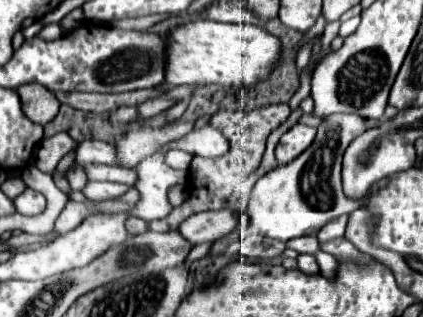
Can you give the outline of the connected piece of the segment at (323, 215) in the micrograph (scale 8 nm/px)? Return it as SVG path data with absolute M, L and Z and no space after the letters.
M355 114L325 116L317 128L315 142L299 158L273 168L255 184L247 204L251 226L263 236L287 242L297 236L317 234L329 220L361 208L365 196L355 200L343 194L341 162L347 146L365 130L365 120Z

